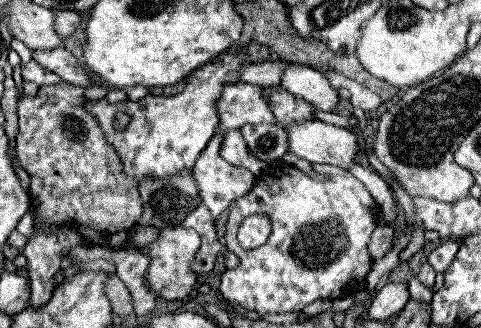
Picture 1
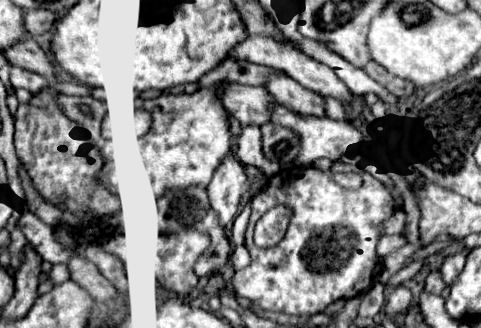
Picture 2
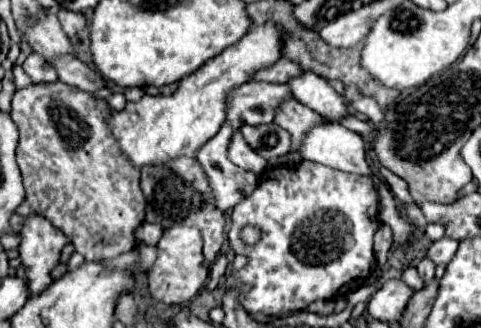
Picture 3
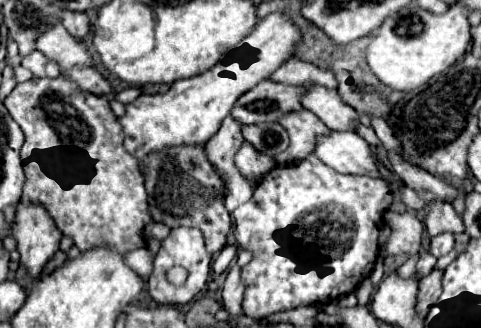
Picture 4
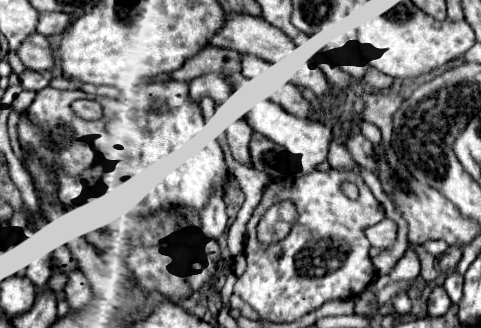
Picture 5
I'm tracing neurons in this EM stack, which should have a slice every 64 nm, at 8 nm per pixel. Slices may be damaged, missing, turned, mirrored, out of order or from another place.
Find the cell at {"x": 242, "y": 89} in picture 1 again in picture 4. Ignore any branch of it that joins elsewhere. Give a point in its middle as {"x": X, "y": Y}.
{"x": 268, "y": 103}

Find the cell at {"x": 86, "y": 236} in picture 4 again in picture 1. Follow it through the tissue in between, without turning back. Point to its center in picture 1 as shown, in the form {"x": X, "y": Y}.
{"x": 76, "y": 179}

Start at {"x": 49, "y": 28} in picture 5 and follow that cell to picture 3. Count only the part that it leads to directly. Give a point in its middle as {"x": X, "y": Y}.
{"x": 73, "y": 23}

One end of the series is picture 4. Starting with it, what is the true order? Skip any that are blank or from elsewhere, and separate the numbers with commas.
4, 3, 1, 2, 5

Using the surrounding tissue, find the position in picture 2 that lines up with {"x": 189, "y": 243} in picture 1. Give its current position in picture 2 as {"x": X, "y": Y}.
{"x": 202, "y": 243}

